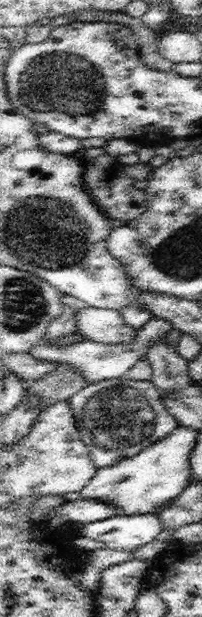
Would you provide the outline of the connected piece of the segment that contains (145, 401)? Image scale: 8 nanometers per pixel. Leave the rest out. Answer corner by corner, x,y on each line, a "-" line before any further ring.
126,376
92,383
71,398
82,438
90,445
99,469
117,466
124,457
140,455
180,427
178,416
170,412
163,395
153,380
138,381

